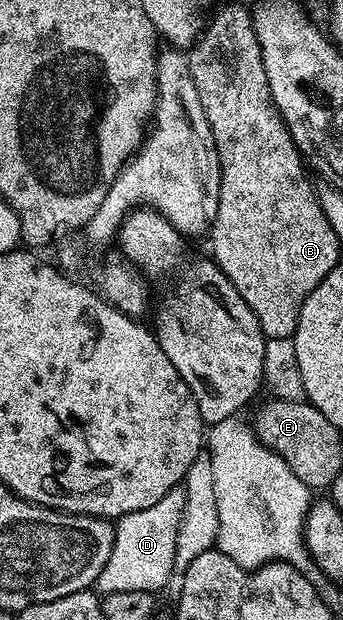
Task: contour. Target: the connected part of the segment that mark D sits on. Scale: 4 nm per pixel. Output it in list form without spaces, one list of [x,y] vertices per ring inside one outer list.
[[[184,489],[167,492],[163,500],[116,519],[113,532],[113,551],[107,556],[103,572],[99,572],[95,586],[102,595],[111,592],[161,592],[175,574],[176,536],[184,514]]]

